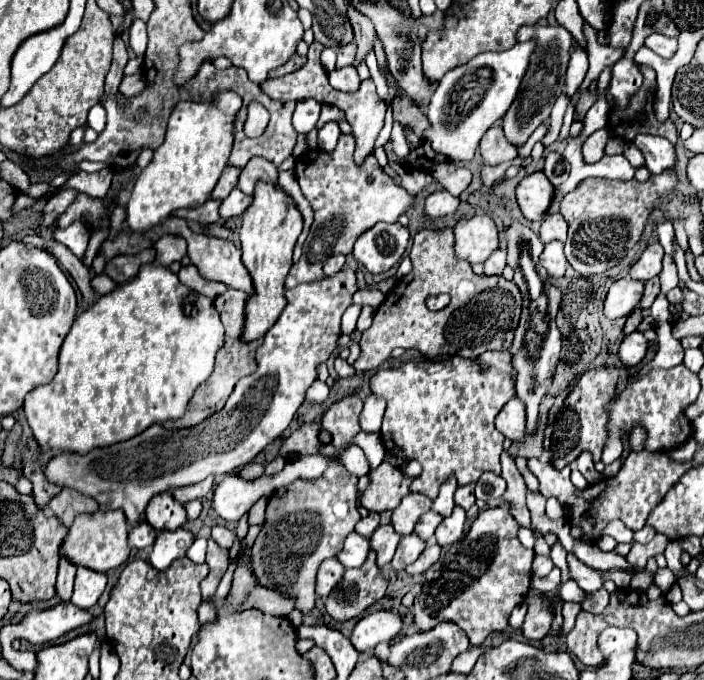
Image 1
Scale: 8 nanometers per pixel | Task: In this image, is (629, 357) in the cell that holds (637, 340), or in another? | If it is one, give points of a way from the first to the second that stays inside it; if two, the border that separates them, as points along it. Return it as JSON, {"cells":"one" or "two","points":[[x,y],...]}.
{"cells":"one","points":[[631,346]]}

